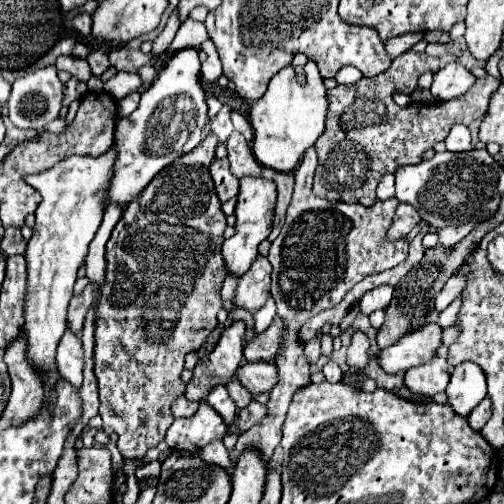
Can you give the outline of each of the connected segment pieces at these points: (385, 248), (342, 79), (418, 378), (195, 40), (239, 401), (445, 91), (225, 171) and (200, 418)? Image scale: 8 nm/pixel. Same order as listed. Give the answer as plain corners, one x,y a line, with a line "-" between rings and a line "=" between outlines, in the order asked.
308,148
300,166
294,170
294,178
296,178
296,184
294,184
294,196
292,196
292,204
288,208
288,216
286,216
286,224
282,226
278,238
272,242
270,246
270,254
268,254
268,260
272,264
272,298
276,300
276,306
278,306
278,316
282,318
284,322
284,336
282,336
282,348
278,350
276,358
274,358
274,364
278,368
278,382
276,386
270,390
270,400
266,404
266,418
258,424
258,426
252,426
248,432
240,434
236,442
236,452
242,454
246,448
256,448
262,456
262,460
268,464
272,460
272,454
274,454
274,448
280,444
280,438
282,438
282,420
284,420
284,414
286,414
286,408
290,406
290,398
292,394
310,384
310,364
304,356
304,344
300,342
298,338
298,330
302,328
302,324
312,318
314,314
326,310
326,308
332,308
336,306
344,294
354,286
358,284
362,278
366,276
372,276
372,274
378,274
378,272
384,272
384,270
390,270
394,266
398,266
400,262
406,260
408,256
408,244
402,240
402,242
386,242
386,230
392,222
392,216
394,216
394,210
398,206
398,200
396,198
390,198
390,200
384,200
384,202
376,202
372,204
370,208
362,206
360,202
356,204
338,204
338,202
330,202
326,198
318,198
314,192
312,192
312,178
314,178
314,170
316,170
316,150
314,148
=
350,66
342,68
342,72
338,72
338,76
336,76
338,84
354,84
360,78
362,78
362,72
358,72
356,68
350,68
=
458,324
443,329
442,346
436,350
434,358
426,364
414,366
406,372
406,386
414,394
422,396
434,396
436,392
444,392
450,380
450,366
448,366
448,347
459,334
=
188,18
188,20
178,28
176,38
172,40
172,44
170,44
170,48
168,48
168,52
166,52
166,58
156,66
156,72
160,72
160,70
166,66
166,62
168,62
178,50
184,50
184,48
200,48
204,40
208,40
206,26
204,26
204,24
198,24
198,22
194,22
194,20
=
234,378
234,380
230,380
230,384
226,384
226,390
230,392
230,396
232,396
232,400
236,402
238,410
246,408
246,406
252,402
250,392
246,392
246,388
242,388
242,384
238,384
238,380
236,380
236,378
=
450,62
434,74
430,92
436,100
454,100
466,94
474,80
476,78
460,62
=
216,158
214,164
210,166
210,174
214,178
214,186
216,186
220,202
226,202
238,194
238,180
232,176
228,166
230,164
226,158
222,158
222,160
=
202,402
194,416
176,418
166,432
166,444
172,450
182,452
198,452
212,440
222,440
226,434
224,420
210,408
210,404

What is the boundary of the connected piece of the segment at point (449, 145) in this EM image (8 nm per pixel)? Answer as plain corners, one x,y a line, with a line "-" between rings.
454,124
452,130
448,132
444,144
446,144
446,150
450,150
450,152
464,152
464,150
470,150
472,144
470,144
470,130
468,130
468,126

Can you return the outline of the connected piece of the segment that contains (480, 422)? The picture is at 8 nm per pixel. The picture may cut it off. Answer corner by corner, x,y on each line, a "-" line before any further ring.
484,398
484,400
472,410
472,414
468,416
468,424
470,424
472,430
480,432
480,430
484,428
484,424
488,422
488,418
490,418
490,400

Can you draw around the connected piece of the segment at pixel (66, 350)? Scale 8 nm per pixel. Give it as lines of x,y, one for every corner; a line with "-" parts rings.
66,330
56,352
56,364
58,364
58,374
72,386
82,384
82,368
84,368
84,354
82,354
82,340

